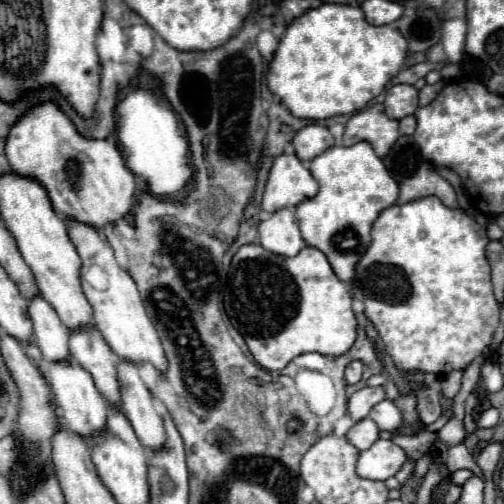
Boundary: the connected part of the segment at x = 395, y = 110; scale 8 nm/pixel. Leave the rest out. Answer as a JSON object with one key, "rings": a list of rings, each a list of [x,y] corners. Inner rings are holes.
{"rings":[[[394,85],[386,91],[386,115],[392,119],[402,119],[418,109],[418,89],[412,85]]]}

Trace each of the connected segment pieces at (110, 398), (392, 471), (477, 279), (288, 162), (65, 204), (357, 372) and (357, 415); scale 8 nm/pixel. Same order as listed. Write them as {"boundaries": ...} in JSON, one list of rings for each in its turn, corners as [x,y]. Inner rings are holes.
{"boundaries":[[[[96,327],[82,331],[70,331],[70,353],[94,379],[98,391],[110,405],[120,405],[120,385],[116,377],[118,355],[110,351],[110,345],[102,339]]],[[[378,439],[370,449],[360,453],[358,459],[358,475],[364,479],[378,479],[386,481],[388,477],[396,475],[396,471],[406,461],[406,453],[392,441]]],[[[422,197],[422,199],[414,199],[410,203],[394,203],[392,207],[386,207],[378,219],[372,225],[372,241],[370,247],[366,249],[366,253],[362,255],[362,259],[356,265],[356,273],[354,279],[350,281],[350,291],[352,297],[364,303],[364,315],[368,317],[368,321],[374,325],[374,329],[378,331],[380,341],[384,343],[384,351],[392,357],[394,365],[402,371],[422,371],[422,373],[436,373],[436,375],[446,375],[454,369],[466,369],[484,349],[490,347],[494,331],[498,327],[498,319],[500,319],[500,307],[494,299],[492,293],[492,281],[490,281],[490,265],[486,261],[486,245],[488,245],[488,235],[486,229],[476,223],[476,219],[472,219],[468,213],[460,211],[460,209],[450,209],[446,207],[438,197]]],[[[280,155],[274,159],[264,187],[262,209],[274,213],[284,207],[294,207],[318,193],[318,181],[296,155]]],[[[46,101],[30,107],[12,123],[6,137],[6,157],[14,173],[40,181],[46,187],[54,209],[68,219],[78,219],[94,225],[96,229],[102,229],[106,223],[114,223],[122,219],[134,205],[136,179],[134,173],[126,167],[126,161],[120,155],[118,147],[110,139],[90,139],[80,135],[76,125],[54,101]]],[[[352,361],[348,367],[346,367],[346,381],[348,383],[358,383],[362,379],[362,361]]],[[[364,387],[358,389],[350,399],[348,399],[348,413],[352,421],[360,421],[368,415],[368,411],[384,399],[384,387]]]]}

